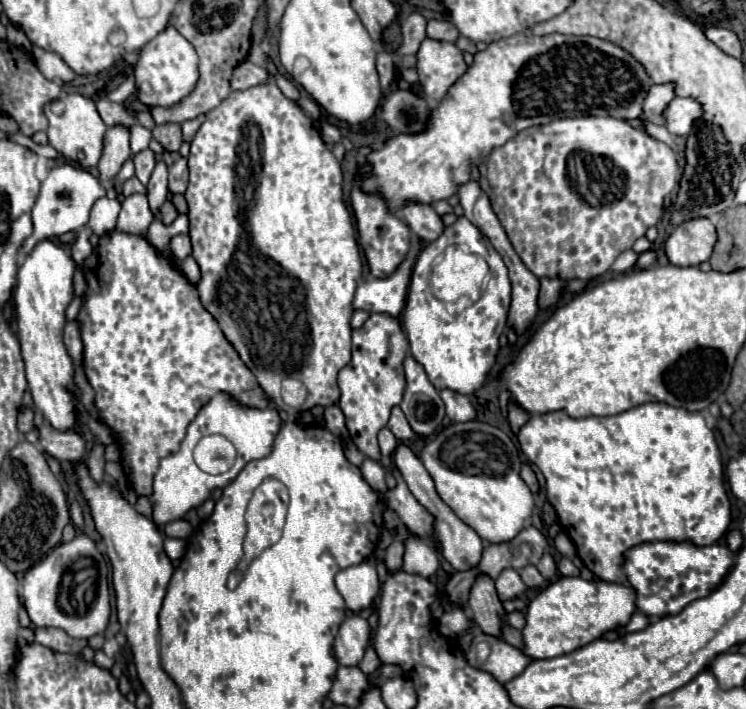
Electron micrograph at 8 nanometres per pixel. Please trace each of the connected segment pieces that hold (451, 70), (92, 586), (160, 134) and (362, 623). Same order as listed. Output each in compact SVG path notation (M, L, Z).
M427 37L415 57L423 93L435 101L441 101L449 87L467 71L463 53L455 47L455 43Z
M87 535L59 543L41 563L33 565L21 583L21 599L35 627L57 627L75 639L101 635L109 623L109 565Z
M167 123L167 125L155 125L151 129L153 139L163 145L165 151L179 151L183 139L181 139L181 125L179 123Z
M349 615L335 637L335 655L339 665L355 667L365 655L365 649L371 641L371 627L361 615Z

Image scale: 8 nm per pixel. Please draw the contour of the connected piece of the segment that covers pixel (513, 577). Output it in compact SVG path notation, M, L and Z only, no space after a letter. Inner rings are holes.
M503 569L503 573L495 581L495 587L499 589L499 599L501 601L515 599L515 597L523 595L525 589L527 589L515 569Z

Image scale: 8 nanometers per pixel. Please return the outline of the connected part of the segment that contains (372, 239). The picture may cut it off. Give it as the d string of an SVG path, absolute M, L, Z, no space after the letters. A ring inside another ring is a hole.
M357 179L353 185L351 205L353 205L355 219L357 219L359 243L365 251L371 275L373 277L387 277L387 273L395 273L395 269L399 267L399 261L403 261L403 257L407 257L407 249L411 247L409 227L389 211L387 203L381 195L363 193L361 191L361 179Z

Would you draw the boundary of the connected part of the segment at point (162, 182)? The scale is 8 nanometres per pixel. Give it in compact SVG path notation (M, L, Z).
M159 161L155 165L155 171L147 183L147 199L149 199L149 207L155 215L155 219L159 219L161 215L161 205L167 201L169 191L167 191L167 165L163 161Z

